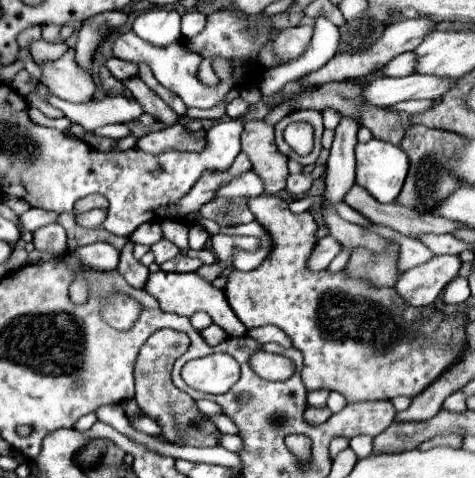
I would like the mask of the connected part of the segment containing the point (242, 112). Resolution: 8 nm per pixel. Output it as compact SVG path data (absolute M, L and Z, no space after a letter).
M235 98L233 102L227 104L227 116L229 118L243 118L243 116L247 116L248 111L249 107L245 105L245 102L242 102L241 98Z

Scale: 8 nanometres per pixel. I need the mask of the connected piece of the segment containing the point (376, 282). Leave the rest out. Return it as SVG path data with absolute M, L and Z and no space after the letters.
M391 242L391 252L385 252L379 256L363 252L361 248L351 254L343 272L349 278L367 280L375 288L391 288L399 278L397 254L399 254L399 246L395 242Z

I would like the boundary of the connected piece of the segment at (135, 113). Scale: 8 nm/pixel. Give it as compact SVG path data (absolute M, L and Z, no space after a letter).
M35 84L33 94L41 96L45 102L59 108L71 122L81 124L85 130L95 130L105 124L133 122L143 112L137 100L127 100L123 96L107 96L103 100L93 100L91 104L71 104L51 94L51 90L43 84Z

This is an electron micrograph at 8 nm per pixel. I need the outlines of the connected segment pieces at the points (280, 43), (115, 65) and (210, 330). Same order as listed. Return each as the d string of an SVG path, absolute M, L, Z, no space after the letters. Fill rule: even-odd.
M295 26L283 32L279 40L275 40L275 50L279 52L281 62L289 62L303 54L303 50L309 44L309 38L313 34L313 26Z
M109 58L107 64L109 72L117 78L117 80L129 80L129 78L135 78L139 74L139 68L135 64L127 64L125 60L119 60L119 58Z
M211 324L211 326L207 326L205 330L201 330L201 336L205 338L207 344L215 346L215 344L219 344L223 338L227 338L227 332L223 332L217 324Z

